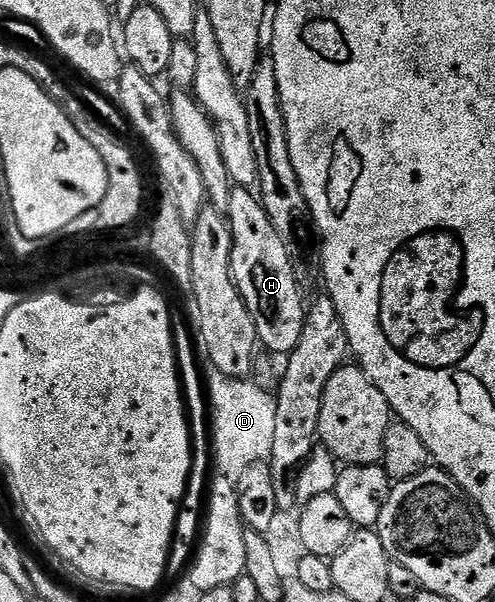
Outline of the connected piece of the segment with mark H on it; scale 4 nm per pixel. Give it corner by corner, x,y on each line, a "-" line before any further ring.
233,187
226,219
231,226
231,266
235,284
254,318
261,347
286,356
296,348
304,329
306,302
298,286
294,254
278,234
259,197
249,187

